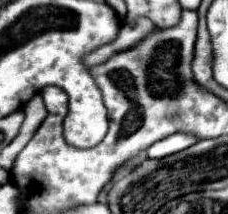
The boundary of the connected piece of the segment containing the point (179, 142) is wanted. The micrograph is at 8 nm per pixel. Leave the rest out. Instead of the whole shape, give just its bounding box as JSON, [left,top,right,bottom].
[147,134,197,160]

